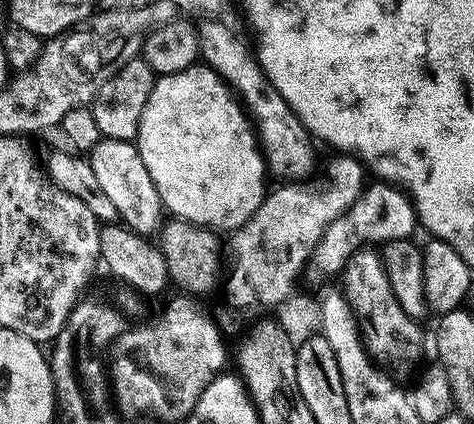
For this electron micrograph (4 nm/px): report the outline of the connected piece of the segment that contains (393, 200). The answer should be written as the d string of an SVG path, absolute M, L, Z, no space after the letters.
M374 180L365 187L348 212L328 224L326 231L314 246L312 266L318 270L334 270L340 272L346 262L369 238L382 238L383 243L397 238L410 238L414 229L419 229L418 213L414 211L414 203L409 194L401 186L389 180Z

